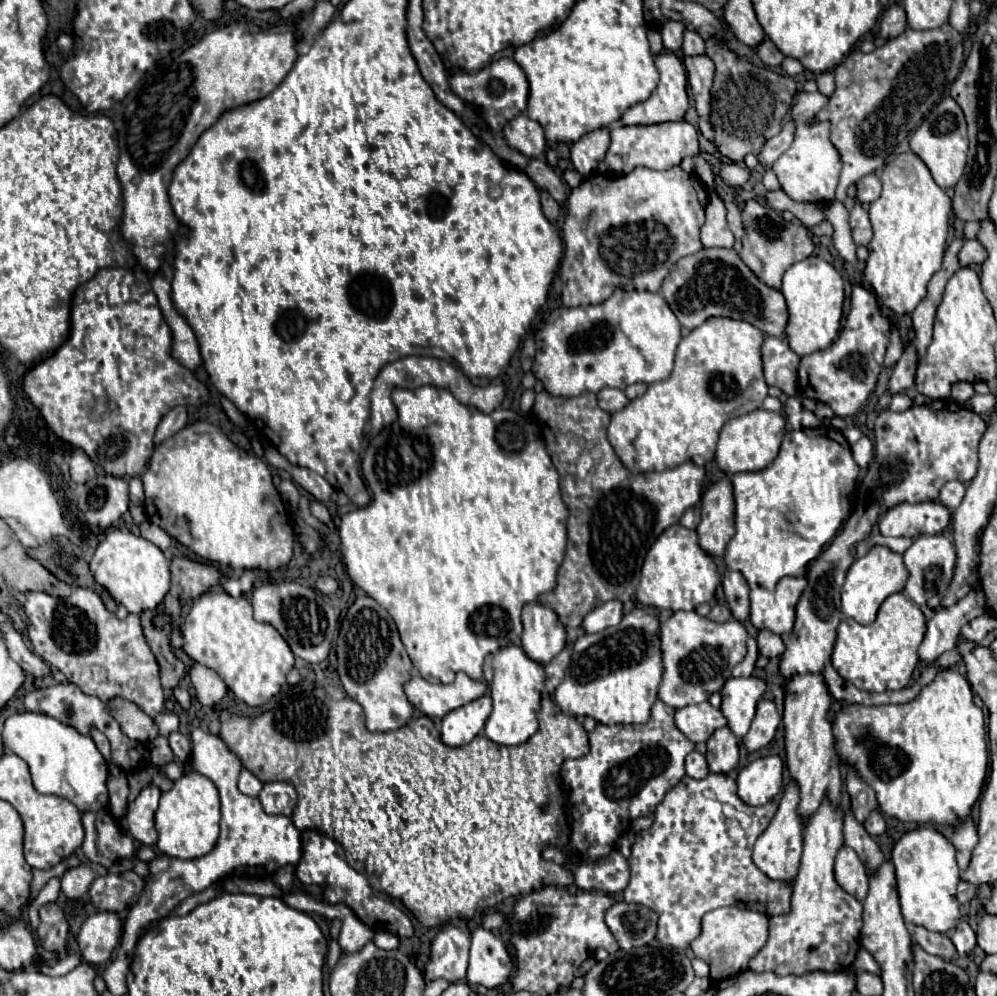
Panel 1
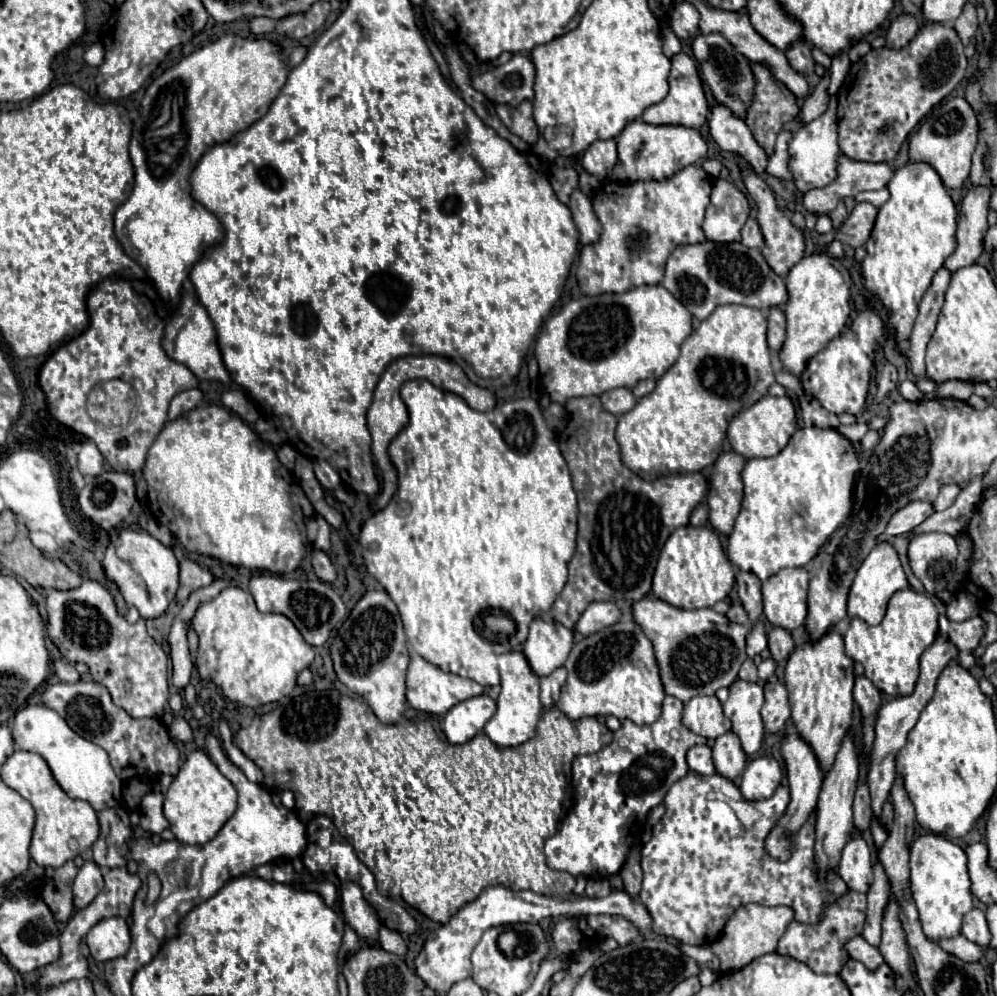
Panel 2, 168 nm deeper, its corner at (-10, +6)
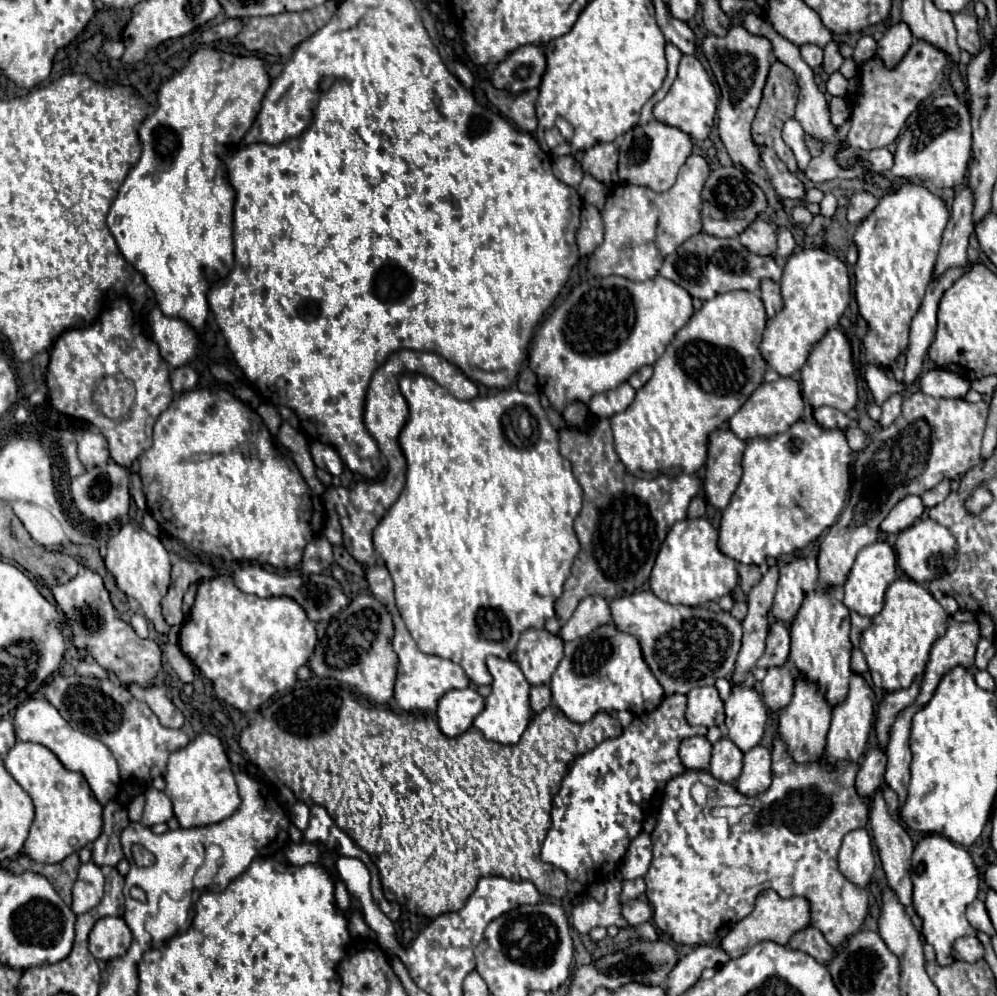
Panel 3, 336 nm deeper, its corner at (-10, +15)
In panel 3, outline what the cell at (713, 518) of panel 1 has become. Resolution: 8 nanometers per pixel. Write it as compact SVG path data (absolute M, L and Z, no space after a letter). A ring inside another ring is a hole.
M714 430L708 442L704 492L714 508L726 508L742 476L742 452L746 442L730 430Z

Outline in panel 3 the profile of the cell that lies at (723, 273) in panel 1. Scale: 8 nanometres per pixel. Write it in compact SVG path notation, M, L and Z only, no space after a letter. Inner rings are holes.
M700 232L690 240L686 240L682 246L678 246L676 252L666 256L660 274L680 284L684 290L690 292L692 298L710 300L718 292L730 292L730 290L758 292L760 280L764 278L780 282L782 268L778 268L778 264L770 256L762 258L748 252L736 238L714 238L710 234Z

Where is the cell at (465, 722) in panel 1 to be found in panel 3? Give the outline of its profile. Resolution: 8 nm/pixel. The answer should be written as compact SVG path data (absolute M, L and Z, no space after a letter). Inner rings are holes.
M474 688L450 690L438 700L438 726L450 738L460 736L472 726L474 718L482 712L482 708L484 698Z

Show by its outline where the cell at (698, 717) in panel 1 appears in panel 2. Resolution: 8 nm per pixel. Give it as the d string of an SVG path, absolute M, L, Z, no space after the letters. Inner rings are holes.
M692 697L684 705L684 725L702 737L720 737L730 731L718 697Z

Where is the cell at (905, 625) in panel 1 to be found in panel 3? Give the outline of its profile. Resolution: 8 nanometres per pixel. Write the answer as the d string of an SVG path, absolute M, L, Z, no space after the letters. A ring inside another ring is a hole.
M898 578L886 590L882 612L872 620L870 628L862 632L860 648L866 656L868 670L876 686L896 692L908 688L918 678L928 662L932 644L946 632L948 614L934 600L934 596L910 578Z

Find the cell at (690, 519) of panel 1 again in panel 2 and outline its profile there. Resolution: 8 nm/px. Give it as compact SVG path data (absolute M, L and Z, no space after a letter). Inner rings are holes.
M702 501L702 503L692 511L690 525L698 527L698 525L706 525L706 521L708 521L708 505L706 505L706 501Z

